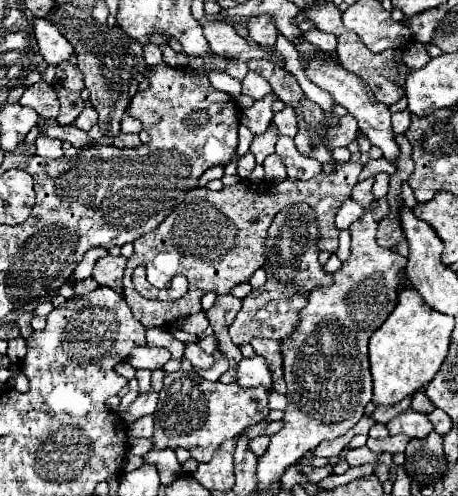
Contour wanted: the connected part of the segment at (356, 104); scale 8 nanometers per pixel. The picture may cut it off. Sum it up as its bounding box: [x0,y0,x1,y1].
[305,56,400,162]

